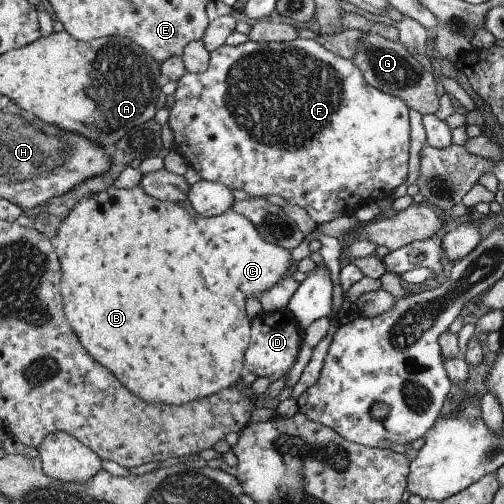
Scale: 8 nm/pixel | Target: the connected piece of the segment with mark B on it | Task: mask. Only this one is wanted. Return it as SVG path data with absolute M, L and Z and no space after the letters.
M111 185L105 190L75 202L67 216L57 224L57 234L53 236L51 244L60 264L60 295L66 322L69 323L89 356L113 374L119 380L119 384L127 388L133 396L153 404L177 406L229 388L243 376L245 348L250 335L250 321L245 315L243 294L237 290L237 286L233 286L227 276L222 251L218 250L208 238L201 236L194 217L177 203L151 198L141 190L139 185L127 189L119 189Z

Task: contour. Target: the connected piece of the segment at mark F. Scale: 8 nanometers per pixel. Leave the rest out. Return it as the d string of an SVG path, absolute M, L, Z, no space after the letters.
M296 38L282 43L253 42L247 40L239 45L221 45L210 52L208 66L203 72L193 74L186 72L178 78L177 86L172 92L170 110L166 121L172 134L173 148L183 156L186 163L200 178L217 181L230 190L243 190L248 196L281 196L289 204L304 210L316 225L329 222L339 216L351 216L365 204L376 203L389 197L393 190L407 178L409 160L409 118L408 106L391 94L373 88L363 80L355 64L346 57L337 56L325 50L312 39Z

